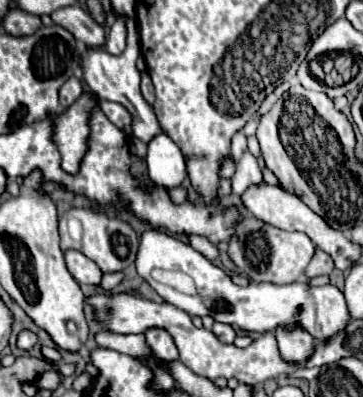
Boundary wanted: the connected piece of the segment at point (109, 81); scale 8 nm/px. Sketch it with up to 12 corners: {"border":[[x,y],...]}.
{"border":[[127,19],[127,49],[81,51],[81,79],[133,115],[143,143],[163,133],[139,91],[137,19]]}

